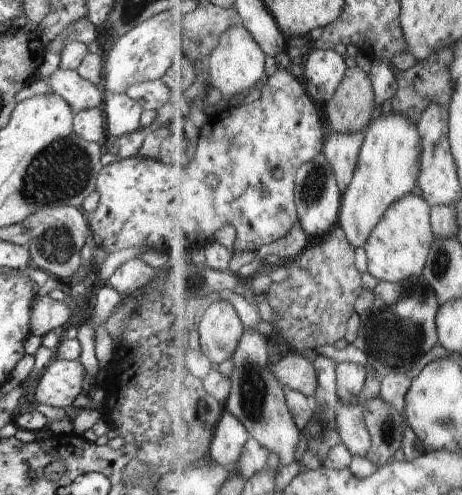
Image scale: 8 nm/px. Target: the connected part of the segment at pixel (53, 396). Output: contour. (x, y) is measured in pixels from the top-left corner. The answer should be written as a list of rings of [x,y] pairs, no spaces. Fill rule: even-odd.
[[[56,357],[43,368],[35,389],[35,399],[41,405],[66,409],[82,393],[85,369],[80,360],[67,361]]]

